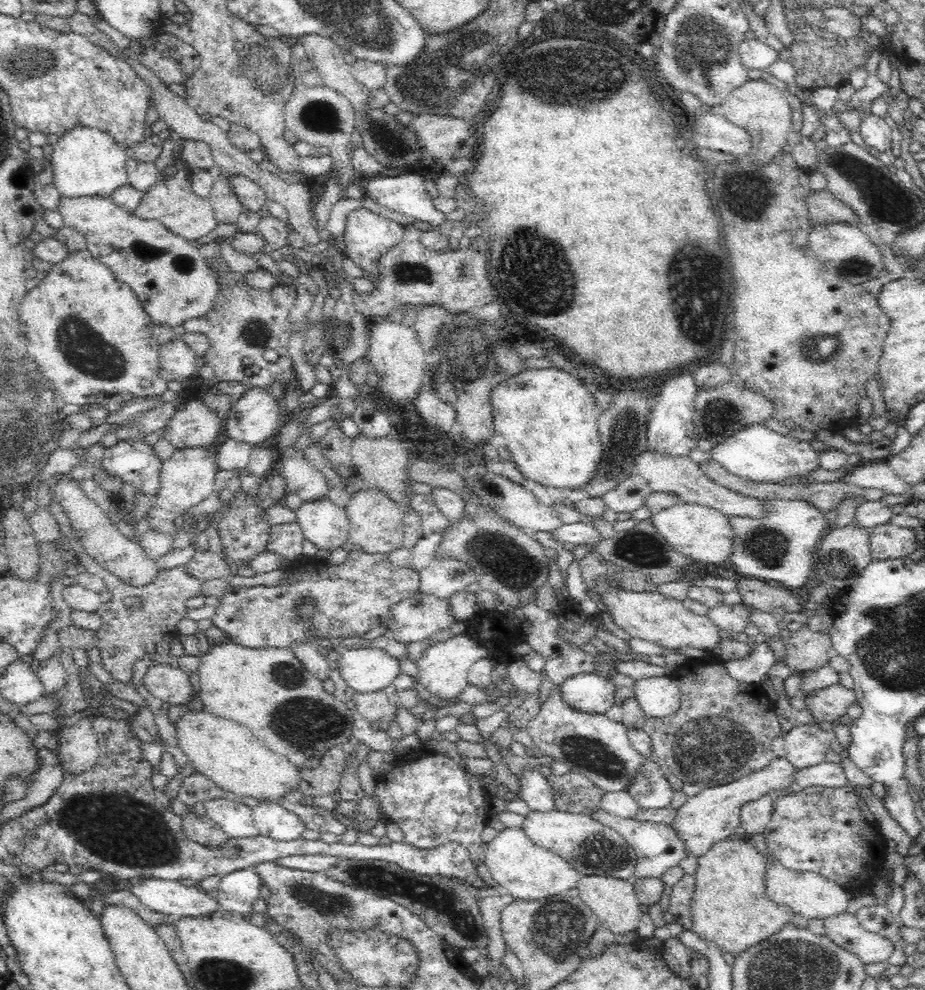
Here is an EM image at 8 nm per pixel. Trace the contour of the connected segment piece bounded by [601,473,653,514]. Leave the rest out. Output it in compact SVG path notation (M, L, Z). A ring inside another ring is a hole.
M634 473L601 497L614 512L634 512L644 506L644 501L653 492L648 481Z

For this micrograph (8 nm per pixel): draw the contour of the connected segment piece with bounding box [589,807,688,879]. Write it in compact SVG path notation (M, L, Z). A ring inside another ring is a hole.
M602 807L592 811L589 816L614 830L617 830L620 835L628 841L628 844L634 848L634 852L636 853L636 866L632 879L662 877L669 868L678 865L683 858L688 856L684 841L678 837L678 833L676 833L676 830L674 830L672 825L648 821L640 822L636 819L616 817L608 813L608 811L604 811Z

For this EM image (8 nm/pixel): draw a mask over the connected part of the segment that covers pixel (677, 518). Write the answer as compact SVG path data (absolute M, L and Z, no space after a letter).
M679 502L656 512L650 517L650 521L669 548L689 556L695 561L716 565L725 562L726 566L729 566L728 572L731 574L729 556L733 551L734 531L725 514L707 506Z

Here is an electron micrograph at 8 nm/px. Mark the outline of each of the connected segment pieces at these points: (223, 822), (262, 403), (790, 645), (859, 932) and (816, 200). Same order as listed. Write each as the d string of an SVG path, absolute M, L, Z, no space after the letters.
M217 798L204 803L206 815L221 826L229 839L259 835L252 818L252 809L234 800Z
M250 387L230 409L226 434L237 442L261 444L278 433L284 418L267 387Z
M803 625L797 632L786 639L786 655L777 662L782 662L794 671L814 671L829 665L833 655L831 632L812 632Z
M840 914L823 921L825 935L834 944L856 954L864 964L886 962L894 952L894 943L860 925L855 914Z
M827 190L812 191L806 200L806 209L813 225L827 223L858 224L858 216L847 205L836 200Z

